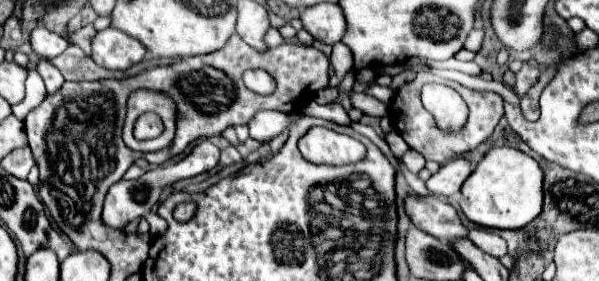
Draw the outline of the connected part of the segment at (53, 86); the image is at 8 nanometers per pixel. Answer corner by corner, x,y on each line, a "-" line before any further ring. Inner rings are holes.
41,58
41,62
39,62
39,66
37,66
37,72
41,74
41,78
43,78
43,82
45,82
45,86
47,86
47,92
49,94
53,94
53,92
57,92
61,86
63,86
63,76
61,76
61,72
59,70
55,70
55,66
53,64
49,64
45,58

